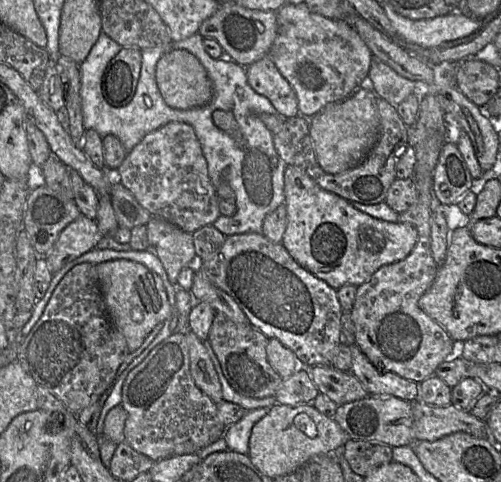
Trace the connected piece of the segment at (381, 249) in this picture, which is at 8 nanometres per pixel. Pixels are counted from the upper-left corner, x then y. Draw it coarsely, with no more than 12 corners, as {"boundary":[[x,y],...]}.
{"boundary":[[286,166],[281,243],[335,290],[416,244]]}

